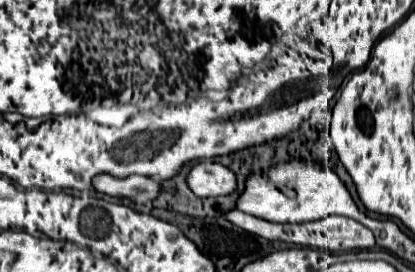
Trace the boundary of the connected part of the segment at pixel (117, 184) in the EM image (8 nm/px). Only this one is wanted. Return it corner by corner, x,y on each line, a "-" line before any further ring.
97,174
93,178
93,188
97,192
109,194
109,196
117,196
117,198
129,198
133,202
151,202
157,192
159,192
159,184
147,176
125,176
125,178
115,178
109,174

